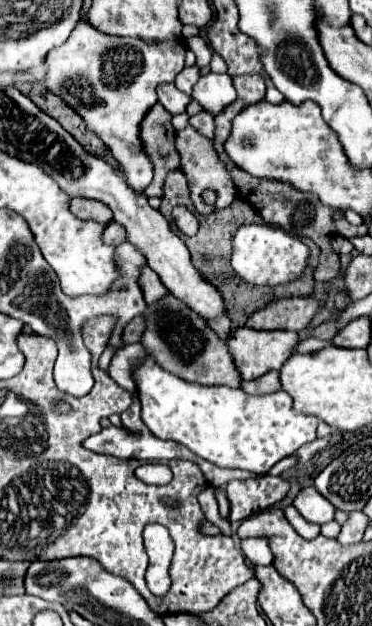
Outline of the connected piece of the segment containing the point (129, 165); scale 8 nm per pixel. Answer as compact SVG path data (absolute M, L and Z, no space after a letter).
M81 17L69 39L57 49L51 49L45 57L47 65L47 73L43 79L45 89L61 97L69 107L73 107L81 115L81 119L87 123L87 129L91 129L109 147L111 155L115 157L125 175L125 181L129 181L129 187L141 195L153 179L153 165L143 153L139 141L139 123L147 113L147 109L157 101L155 87L161 83L171 83L175 75L185 67L185 51L187 51L185 43L181 39L149 43L149 41L137 41L137 37L113 37L101 33L99 29L93 29L93 25L89 25L89 21Z

